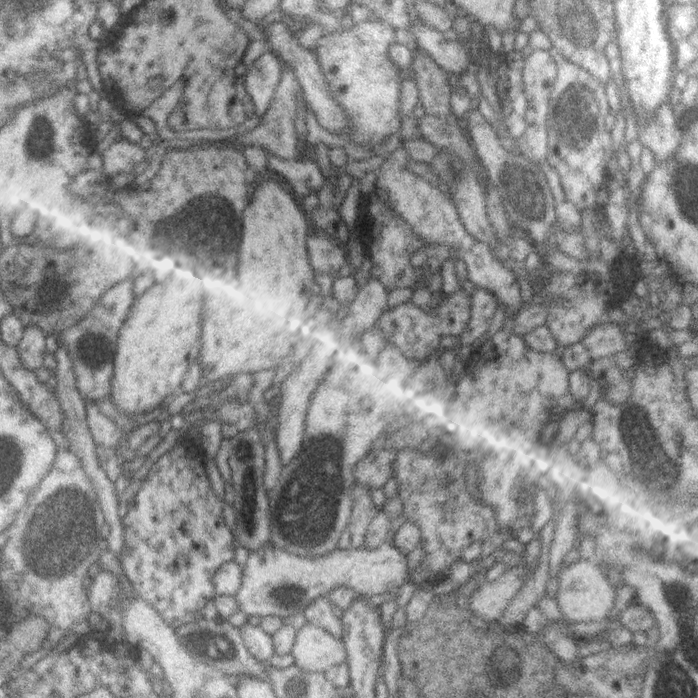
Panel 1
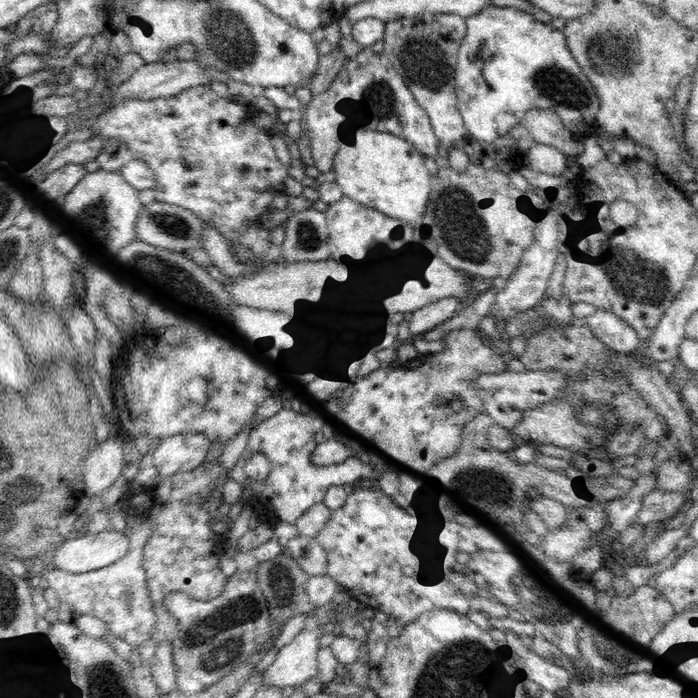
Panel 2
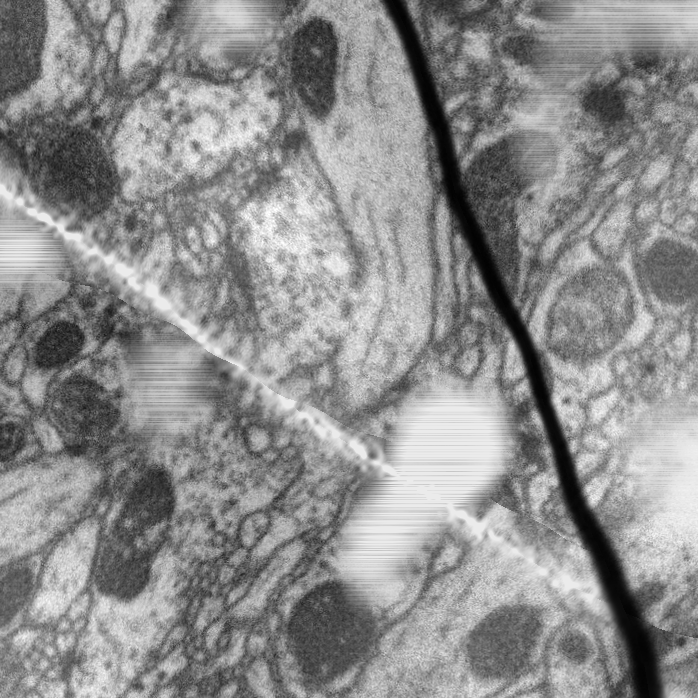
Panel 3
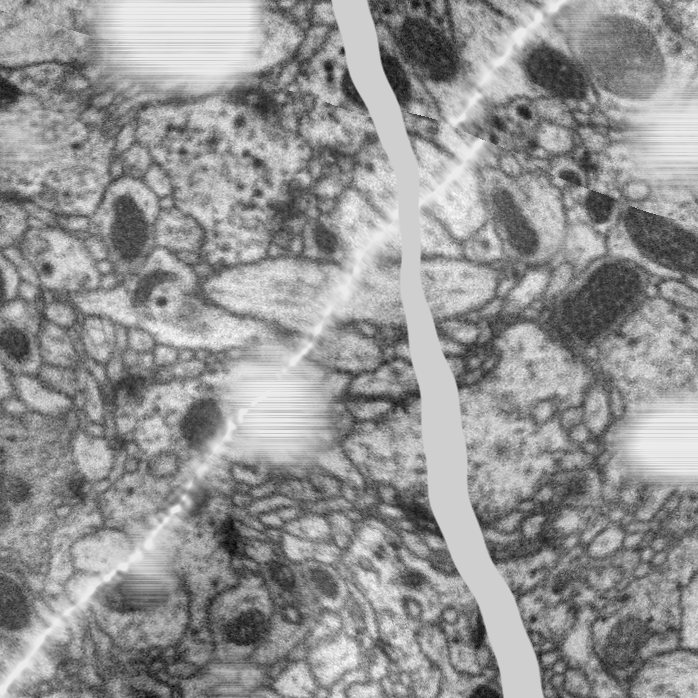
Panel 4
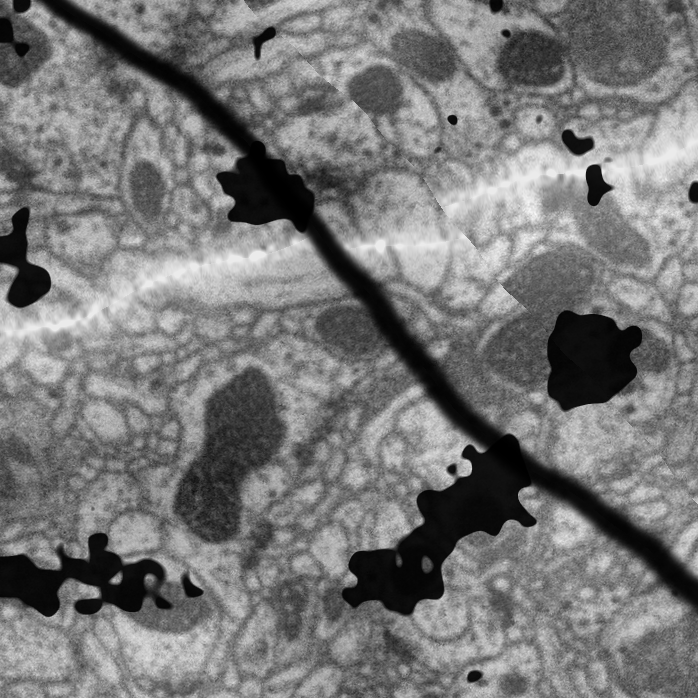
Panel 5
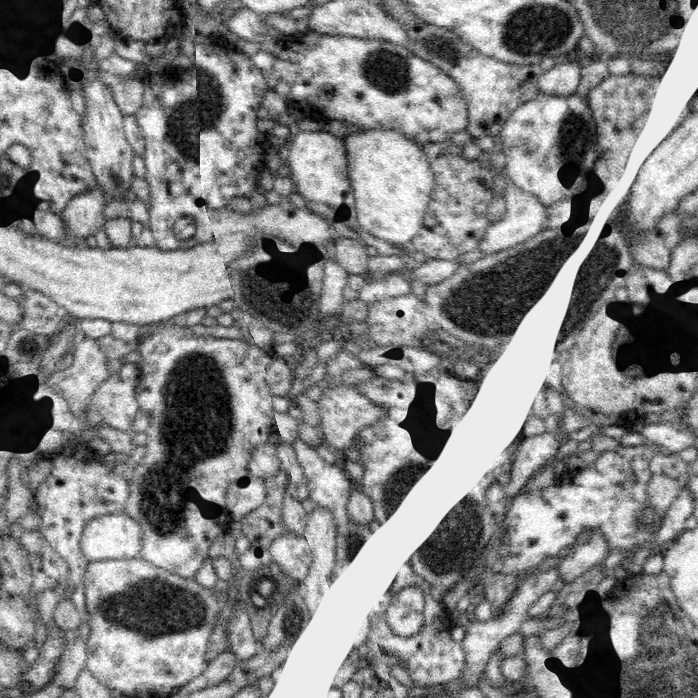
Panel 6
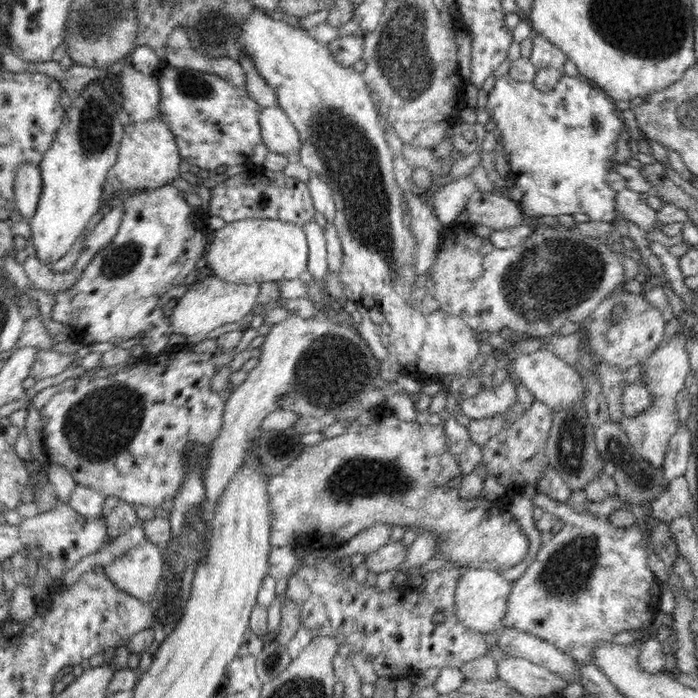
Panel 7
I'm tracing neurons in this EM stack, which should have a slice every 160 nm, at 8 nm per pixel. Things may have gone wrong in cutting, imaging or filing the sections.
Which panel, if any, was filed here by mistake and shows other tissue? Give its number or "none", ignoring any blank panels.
3

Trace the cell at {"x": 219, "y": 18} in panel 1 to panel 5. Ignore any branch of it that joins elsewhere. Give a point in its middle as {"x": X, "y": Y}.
{"x": 635, "y": 235}

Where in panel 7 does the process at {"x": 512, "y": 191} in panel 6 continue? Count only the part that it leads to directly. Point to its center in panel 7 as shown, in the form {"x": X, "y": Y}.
{"x": 279, "y": 135}

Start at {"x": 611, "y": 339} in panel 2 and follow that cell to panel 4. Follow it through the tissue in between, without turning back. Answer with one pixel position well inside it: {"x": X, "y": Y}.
{"x": 677, "y": 292}

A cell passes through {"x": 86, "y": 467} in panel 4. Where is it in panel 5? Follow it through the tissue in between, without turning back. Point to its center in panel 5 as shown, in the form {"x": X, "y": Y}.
{"x": 107, "y": 420}

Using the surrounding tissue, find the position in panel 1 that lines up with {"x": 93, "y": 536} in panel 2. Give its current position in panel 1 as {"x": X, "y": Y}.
{"x": 556, "y": 591}

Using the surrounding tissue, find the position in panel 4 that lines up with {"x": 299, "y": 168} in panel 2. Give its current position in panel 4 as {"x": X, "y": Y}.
{"x": 305, "y": 164}

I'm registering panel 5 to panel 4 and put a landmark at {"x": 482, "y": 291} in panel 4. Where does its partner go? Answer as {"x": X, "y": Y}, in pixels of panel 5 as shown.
{"x": 433, "y": 316}

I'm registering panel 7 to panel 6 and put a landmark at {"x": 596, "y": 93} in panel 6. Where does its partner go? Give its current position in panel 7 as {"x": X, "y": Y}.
{"x": 175, "y": 69}

